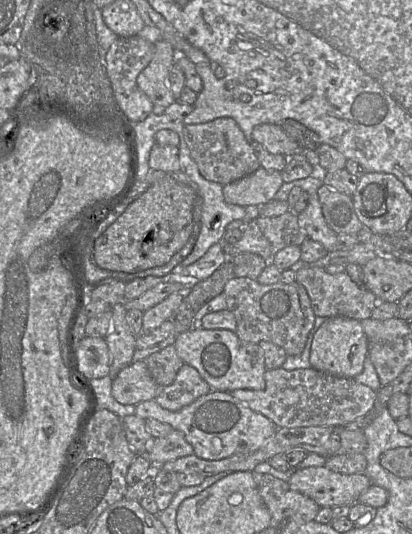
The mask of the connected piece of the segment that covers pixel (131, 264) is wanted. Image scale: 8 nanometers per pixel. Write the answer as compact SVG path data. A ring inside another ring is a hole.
M151 171L151 186L94 241L93 261L102 269L135 273L165 265L186 243L192 228L196 188L177 181L164 171Z

